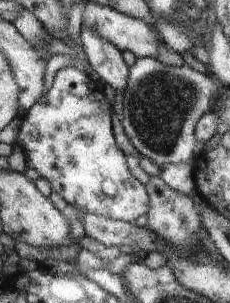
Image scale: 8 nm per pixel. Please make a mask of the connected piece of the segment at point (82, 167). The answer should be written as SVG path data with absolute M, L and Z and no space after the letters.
M60 69L51 89L27 112L16 146L25 153L27 164L38 170L69 204L132 223L149 212L151 200L145 185L130 170L128 157L114 142L107 96L106 89L84 70Z

